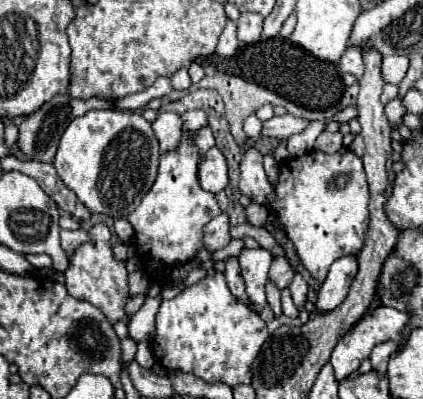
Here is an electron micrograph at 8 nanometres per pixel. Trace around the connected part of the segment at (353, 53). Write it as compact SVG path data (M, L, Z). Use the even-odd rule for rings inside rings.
M348 46L344 56L340 58L340 70L344 74L354 74L356 78L362 76L362 70L364 70L364 62L362 62L362 52L354 46Z

